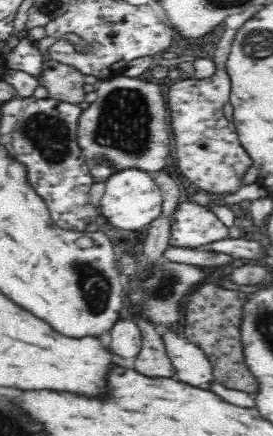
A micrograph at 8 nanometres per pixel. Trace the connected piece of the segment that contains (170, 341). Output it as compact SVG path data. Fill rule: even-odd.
M166 327L160 331L168 357L176 367L178 379L208 391L213 371L206 354L197 345L190 343L184 335L180 336L176 329Z

